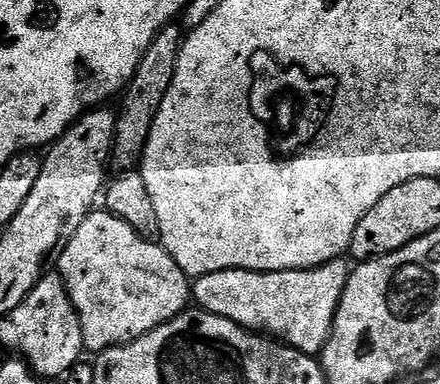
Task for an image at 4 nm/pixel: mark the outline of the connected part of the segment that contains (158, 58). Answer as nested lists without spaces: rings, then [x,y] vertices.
[[[169,24],[163,27],[145,51],[136,74],[124,90],[121,97],[122,112],[117,113],[118,125],[114,131],[112,149],[112,164],[118,170],[134,170],[139,167],[146,143],[152,134],[152,126],[156,122],[156,114],[160,110],[160,102],[164,102],[164,95],[175,80],[176,62],[183,39],[184,32],[179,25]]]

